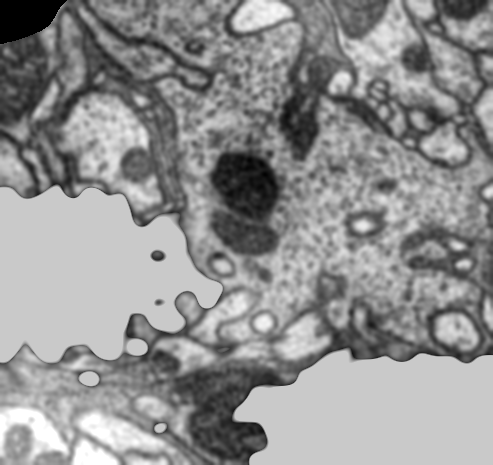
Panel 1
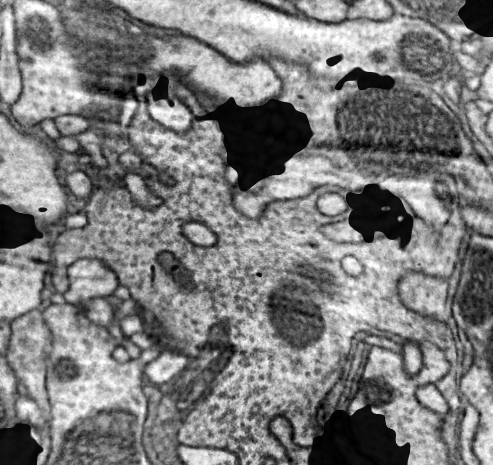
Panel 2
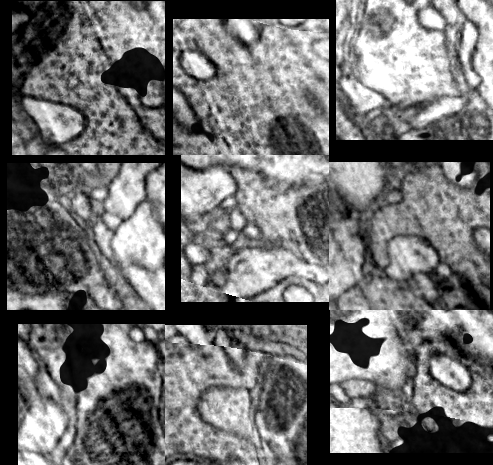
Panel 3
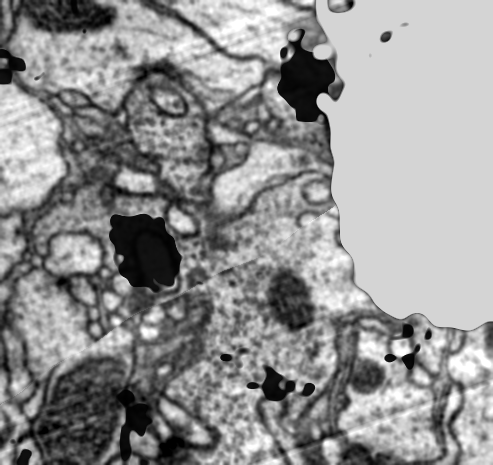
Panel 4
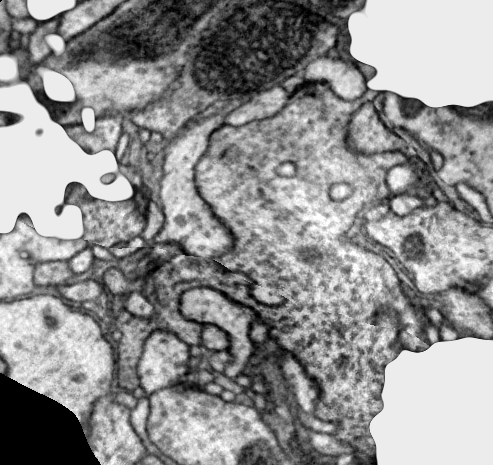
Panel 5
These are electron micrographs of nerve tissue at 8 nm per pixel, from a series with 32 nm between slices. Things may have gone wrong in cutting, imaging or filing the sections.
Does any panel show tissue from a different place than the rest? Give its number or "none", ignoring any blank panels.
none

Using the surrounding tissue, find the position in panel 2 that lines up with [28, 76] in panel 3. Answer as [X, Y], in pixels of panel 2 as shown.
[184, 422]

